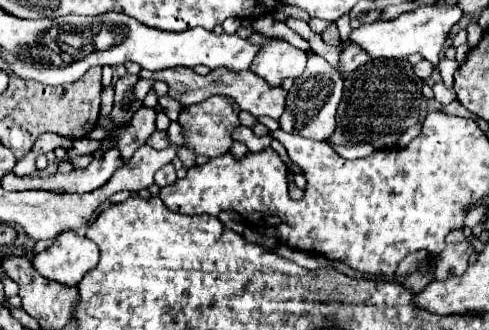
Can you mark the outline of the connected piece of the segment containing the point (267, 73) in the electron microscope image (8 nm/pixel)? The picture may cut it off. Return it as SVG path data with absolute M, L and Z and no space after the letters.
M268 38L264 42L264 50L256 54L250 70L266 80L268 86L276 88L282 84L284 78L296 78L302 74L306 66L306 52L290 46L284 40Z

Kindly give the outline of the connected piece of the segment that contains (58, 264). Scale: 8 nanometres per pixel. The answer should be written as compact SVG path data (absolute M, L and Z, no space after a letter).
M76 232L60 234L56 242L34 256L34 268L48 280L64 284L64 286L76 286L80 278L96 264L98 258L98 246L78 236Z

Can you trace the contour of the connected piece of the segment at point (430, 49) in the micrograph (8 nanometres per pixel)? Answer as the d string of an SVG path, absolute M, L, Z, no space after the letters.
M420 6L414 12L406 12L400 14L394 20L378 20L374 24L365 24L352 30L348 34L348 42L358 46L360 50L364 50L370 58L408 58L410 54L422 54L428 62L432 62L434 66L438 66L440 60L440 52L442 52L442 44L450 32L450 28L460 20L462 12L458 6L446 8L446 6Z

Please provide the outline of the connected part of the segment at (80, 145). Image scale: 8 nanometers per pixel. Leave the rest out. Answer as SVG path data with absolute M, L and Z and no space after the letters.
M82 138L82 140L72 140L72 146L68 148L66 158L72 160L72 158L76 158L76 156L92 154L94 150L100 148L100 144L102 144L102 142L94 142L94 140L86 140L86 138Z

